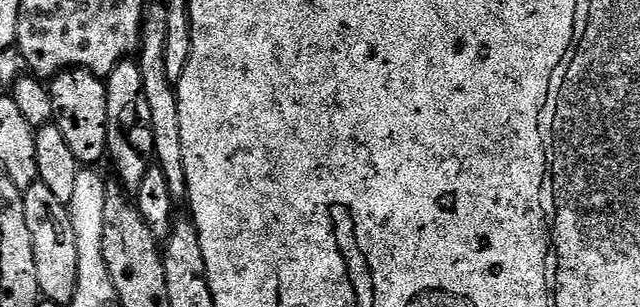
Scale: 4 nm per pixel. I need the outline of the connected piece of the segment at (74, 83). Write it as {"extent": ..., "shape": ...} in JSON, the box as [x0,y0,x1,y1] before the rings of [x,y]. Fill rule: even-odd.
{"extent":[48,67,107,165],"shape":[[[74,67],[61,72],[48,84],[53,98],[55,126],[63,129],[71,153],[75,153],[78,164],[97,165],[106,158],[107,145],[107,89],[105,83],[95,73],[82,67]]]}

